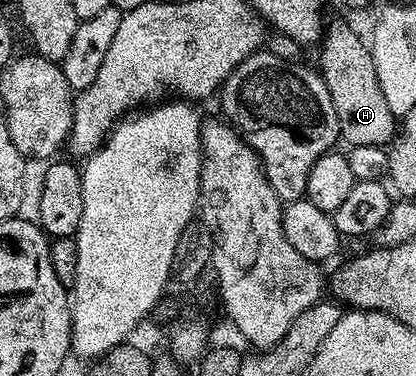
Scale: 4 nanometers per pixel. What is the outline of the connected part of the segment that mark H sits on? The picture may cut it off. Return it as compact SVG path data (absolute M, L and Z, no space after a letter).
M331 18L325 26L318 50L320 50L318 67L334 103L341 140L346 141L345 144L351 147L387 146L395 138L398 125L396 120L394 121L395 112L382 93L371 48L365 45L344 20Z

